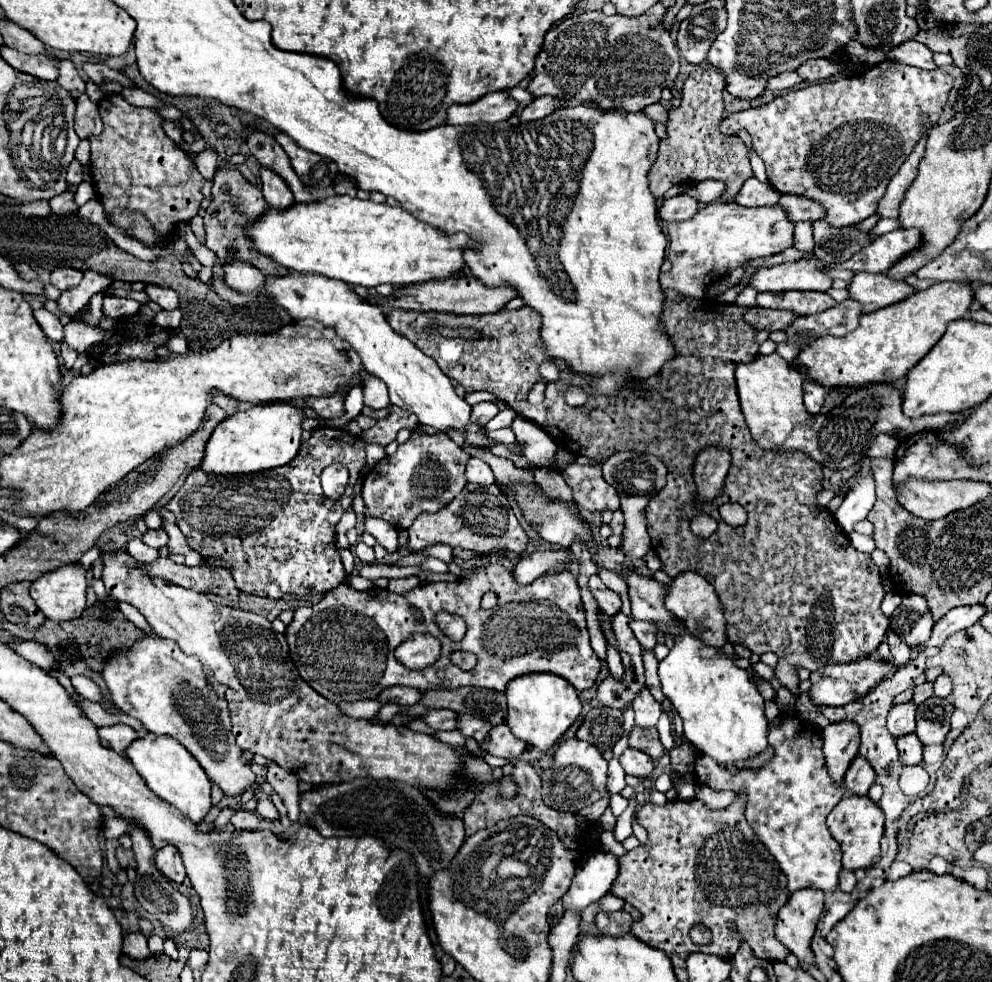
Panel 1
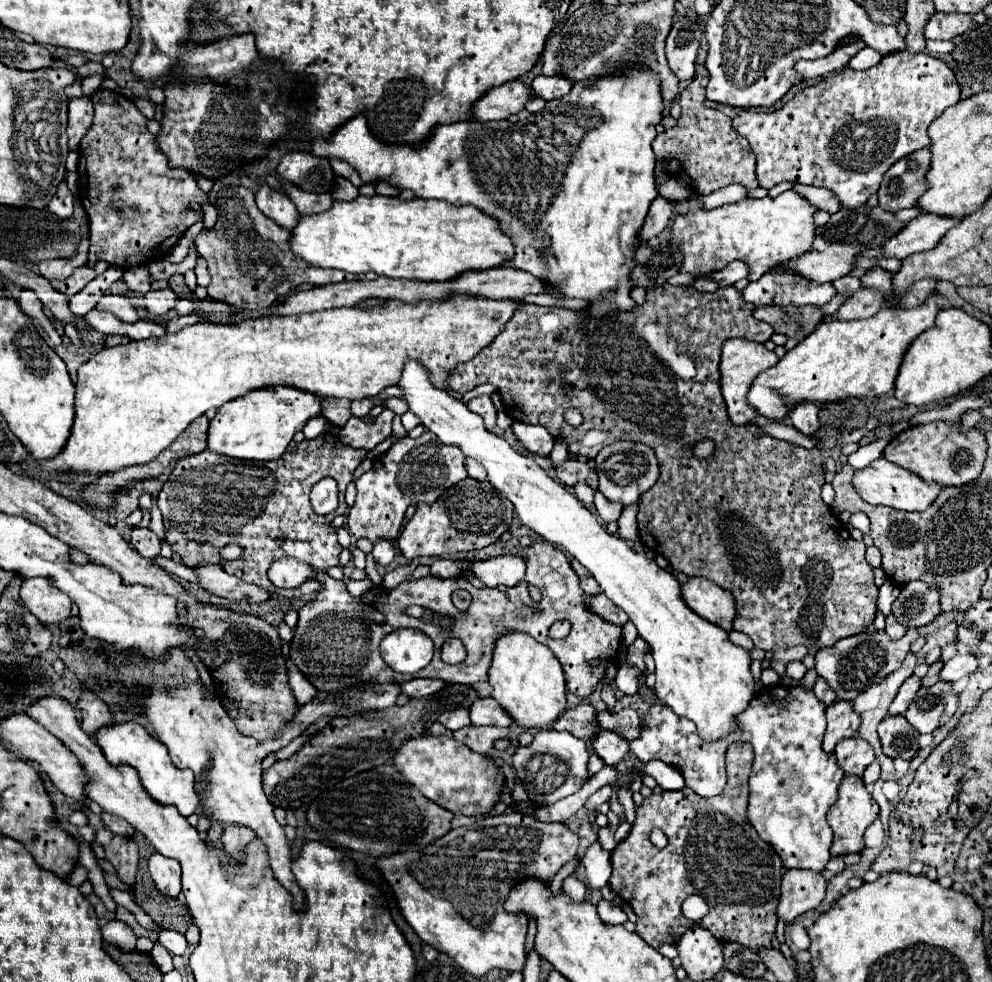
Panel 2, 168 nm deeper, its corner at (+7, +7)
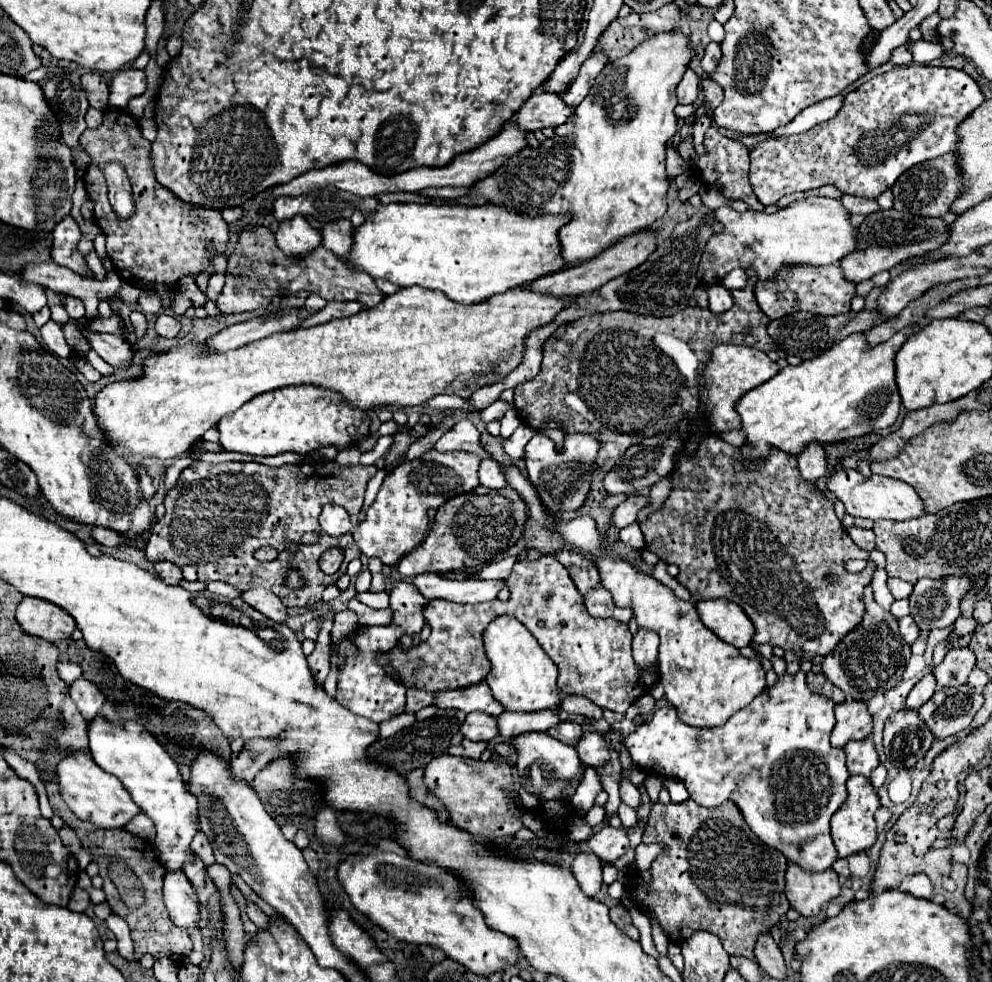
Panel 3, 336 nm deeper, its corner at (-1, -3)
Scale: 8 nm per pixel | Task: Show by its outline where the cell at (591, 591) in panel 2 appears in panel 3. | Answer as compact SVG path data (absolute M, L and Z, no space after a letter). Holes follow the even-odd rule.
M561 549L555 553L555 559L569 571L569 575L581 595L585 595L591 587L595 587L601 581L593 559L583 555L577 549Z

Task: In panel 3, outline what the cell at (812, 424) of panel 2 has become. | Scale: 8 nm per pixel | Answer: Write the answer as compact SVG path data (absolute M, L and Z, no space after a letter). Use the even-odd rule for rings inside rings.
M807 447L807 451L803 451L803 455L799 455L799 471L801 477L815 483L821 477L825 477L827 473L827 461L825 461L825 451L823 447Z

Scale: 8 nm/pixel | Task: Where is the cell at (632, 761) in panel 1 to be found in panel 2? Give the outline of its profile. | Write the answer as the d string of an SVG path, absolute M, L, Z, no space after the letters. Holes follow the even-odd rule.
M601 731L599 737L597 737L597 741L591 745L591 749L603 759L603 763L617 765L629 753L629 741L623 739L621 735L617 735L617 733Z

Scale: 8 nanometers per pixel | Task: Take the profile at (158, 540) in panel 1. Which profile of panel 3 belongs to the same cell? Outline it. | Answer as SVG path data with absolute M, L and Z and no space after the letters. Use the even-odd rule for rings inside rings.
M157 561L153 567L155 567L157 575L159 575L167 585L179 585L179 583L183 581L183 571L181 571L181 567L177 567L175 563Z

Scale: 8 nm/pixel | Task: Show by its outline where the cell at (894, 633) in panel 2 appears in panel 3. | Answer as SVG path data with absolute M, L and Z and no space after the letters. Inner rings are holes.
M903 617L903 619L899 619L899 631L901 631L901 635L903 635L903 639L911 645L917 637L919 637L919 627L915 625L915 621L913 621L913 617Z

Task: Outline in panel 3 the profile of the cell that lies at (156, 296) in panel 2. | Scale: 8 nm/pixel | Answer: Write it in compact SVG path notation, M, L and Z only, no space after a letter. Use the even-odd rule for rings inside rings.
M161 313L155 321L155 331L159 337L165 337L165 339L175 339L181 331L181 323L169 315L169 313Z

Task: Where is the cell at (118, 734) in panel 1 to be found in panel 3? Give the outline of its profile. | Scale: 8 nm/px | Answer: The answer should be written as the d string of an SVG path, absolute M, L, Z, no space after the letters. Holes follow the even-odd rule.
M79 677L69 685L69 695L75 701L77 709L81 711L81 715L91 721L93 717L99 715L103 703L105 703L105 695L87 679Z

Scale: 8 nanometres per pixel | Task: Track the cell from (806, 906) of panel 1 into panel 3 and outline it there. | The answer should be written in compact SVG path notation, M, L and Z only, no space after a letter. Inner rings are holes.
M789 863L785 873L785 895L793 909L803 917L813 917L821 911L823 903L835 899L841 891L839 877L833 869L807 871L797 863Z

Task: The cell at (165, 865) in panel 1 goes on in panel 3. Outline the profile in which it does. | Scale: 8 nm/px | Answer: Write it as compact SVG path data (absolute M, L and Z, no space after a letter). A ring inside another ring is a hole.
M167 871L163 899L171 921L187 931L199 929L199 897L183 871Z

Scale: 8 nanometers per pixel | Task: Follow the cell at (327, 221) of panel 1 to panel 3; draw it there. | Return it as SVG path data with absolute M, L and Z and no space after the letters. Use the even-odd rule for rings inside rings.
M389 203L379 205L373 217L355 229L351 261L363 267L373 279L387 279L399 287L419 285L423 289L441 291L449 299L463 305L477 305L487 301L497 293L505 293L513 287L529 285L543 275L557 273L569 267L561 257L559 229L571 221L571 215L551 215L543 213L529 217L507 209L503 205L419 205L419 203Z

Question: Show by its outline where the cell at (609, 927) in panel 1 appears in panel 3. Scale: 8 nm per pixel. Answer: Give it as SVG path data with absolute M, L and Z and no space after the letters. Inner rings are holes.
M611 907L611 921L613 921L625 935L629 935L631 939L639 941L639 931L637 931L635 925L631 923L631 915L629 915L627 909L623 909L623 907Z

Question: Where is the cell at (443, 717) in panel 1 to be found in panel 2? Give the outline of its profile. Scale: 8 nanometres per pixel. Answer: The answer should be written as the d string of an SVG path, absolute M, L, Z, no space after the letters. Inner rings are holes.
M453 709L453 711L441 713L441 715L439 715L439 723L443 723L443 725L445 725L447 729L451 729L451 731L457 731L457 729L469 725L467 709Z

